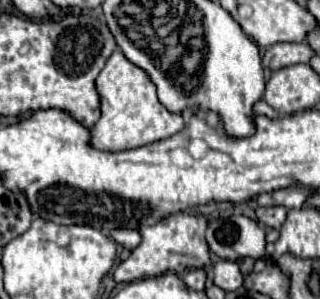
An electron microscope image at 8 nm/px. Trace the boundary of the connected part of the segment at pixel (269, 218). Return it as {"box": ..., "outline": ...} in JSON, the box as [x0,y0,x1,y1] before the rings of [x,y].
{"box":[258,207,288,229],"outline":[[[258,207],[258,221],[270,225],[272,229],[280,229],[286,221],[288,209],[286,207]]]}

